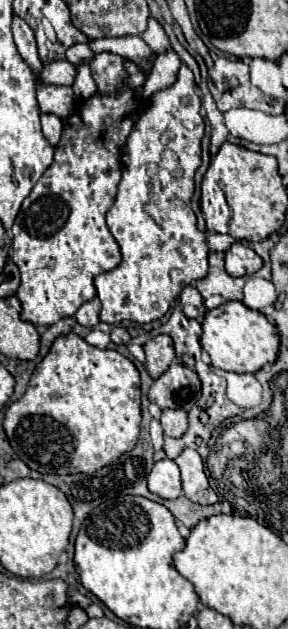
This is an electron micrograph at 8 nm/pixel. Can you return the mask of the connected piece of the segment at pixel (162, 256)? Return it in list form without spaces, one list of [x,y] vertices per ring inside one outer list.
[[[181,65],[177,81],[157,91],[149,97],[141,117],[135,121],[131,135],[125,141],[121,153],[121,181],[115,205],[107,211],[107,225],[121,249],[121,263],[107,273],[95,277],[95,289],[101,299],[101,321],[115,325],[121,321],[151,323],[161,319],[171,307],[173,299],[179,297],[183,287],[207,275],[207,255],[209,247],[205,243],[205,233],[195,225],[195,215],[191,211],[193,197],[193,175],[201,163],[201,140],[205,133],[205,122],[201,117],[201,99],[195,93],[193,73],[187,65]]]

